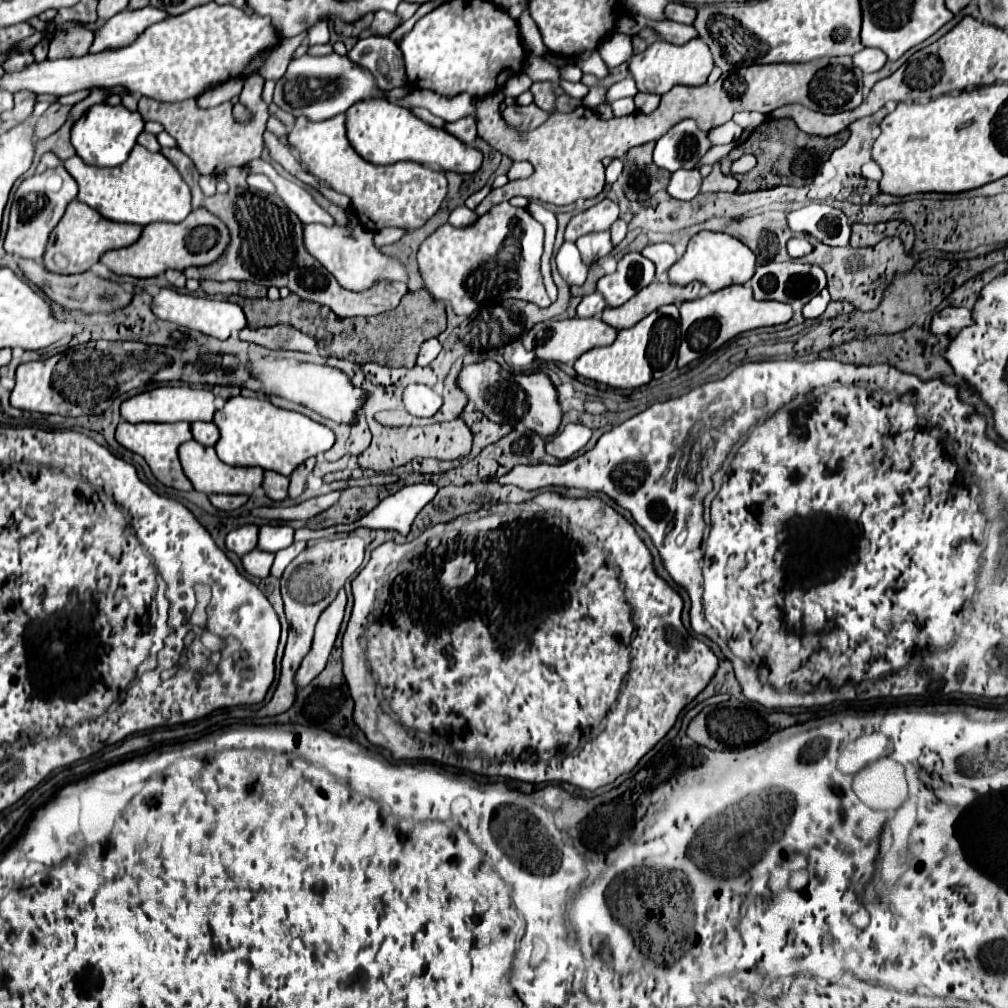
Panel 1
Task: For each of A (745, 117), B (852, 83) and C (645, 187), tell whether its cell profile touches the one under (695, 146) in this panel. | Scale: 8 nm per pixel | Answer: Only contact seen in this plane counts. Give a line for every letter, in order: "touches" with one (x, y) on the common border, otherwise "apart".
A: apart
B: touches (680, 122)
C: touches (655, 162)

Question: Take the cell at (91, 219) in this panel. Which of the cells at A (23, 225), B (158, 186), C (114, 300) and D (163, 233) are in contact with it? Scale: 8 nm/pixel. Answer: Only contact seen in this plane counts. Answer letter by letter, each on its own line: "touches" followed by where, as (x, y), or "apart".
A: touches (54, 228)
B: touches (105, 216)
C: touches (63, 273)
D: touches (121, 248)

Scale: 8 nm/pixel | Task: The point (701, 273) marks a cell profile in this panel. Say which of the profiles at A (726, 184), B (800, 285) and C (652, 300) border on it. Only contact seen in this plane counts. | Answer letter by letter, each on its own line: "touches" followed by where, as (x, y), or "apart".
A: apart
B: touches (753, 273)
C: touches (684, 284)

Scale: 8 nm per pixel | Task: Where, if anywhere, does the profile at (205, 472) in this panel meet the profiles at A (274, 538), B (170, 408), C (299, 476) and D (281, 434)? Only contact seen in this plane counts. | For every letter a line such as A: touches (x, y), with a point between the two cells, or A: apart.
A: apart
B: apart
C: apart
D: touches (235, 466)

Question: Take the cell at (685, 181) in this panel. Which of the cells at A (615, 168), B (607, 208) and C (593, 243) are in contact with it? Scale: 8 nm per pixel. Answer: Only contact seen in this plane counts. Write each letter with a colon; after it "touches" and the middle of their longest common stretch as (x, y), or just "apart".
A: apart
B: apart
C: apart

